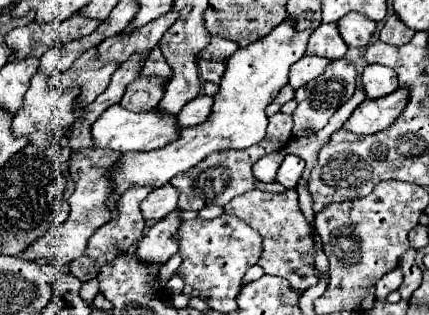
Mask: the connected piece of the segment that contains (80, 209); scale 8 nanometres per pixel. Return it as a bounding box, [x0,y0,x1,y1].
[23,148,119,258]

